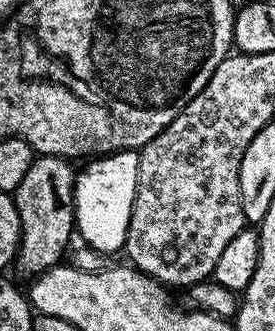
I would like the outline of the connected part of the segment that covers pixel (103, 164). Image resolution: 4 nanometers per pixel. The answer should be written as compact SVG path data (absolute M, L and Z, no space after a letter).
M116 151L112 155L94 157L85 164L83 171L77 172L74 180L74 222L77 234L82 234L81 242L87 247L101 251L103 255L113 256L113 251L121 252L126 245L128 221L138 184L138 151Z

